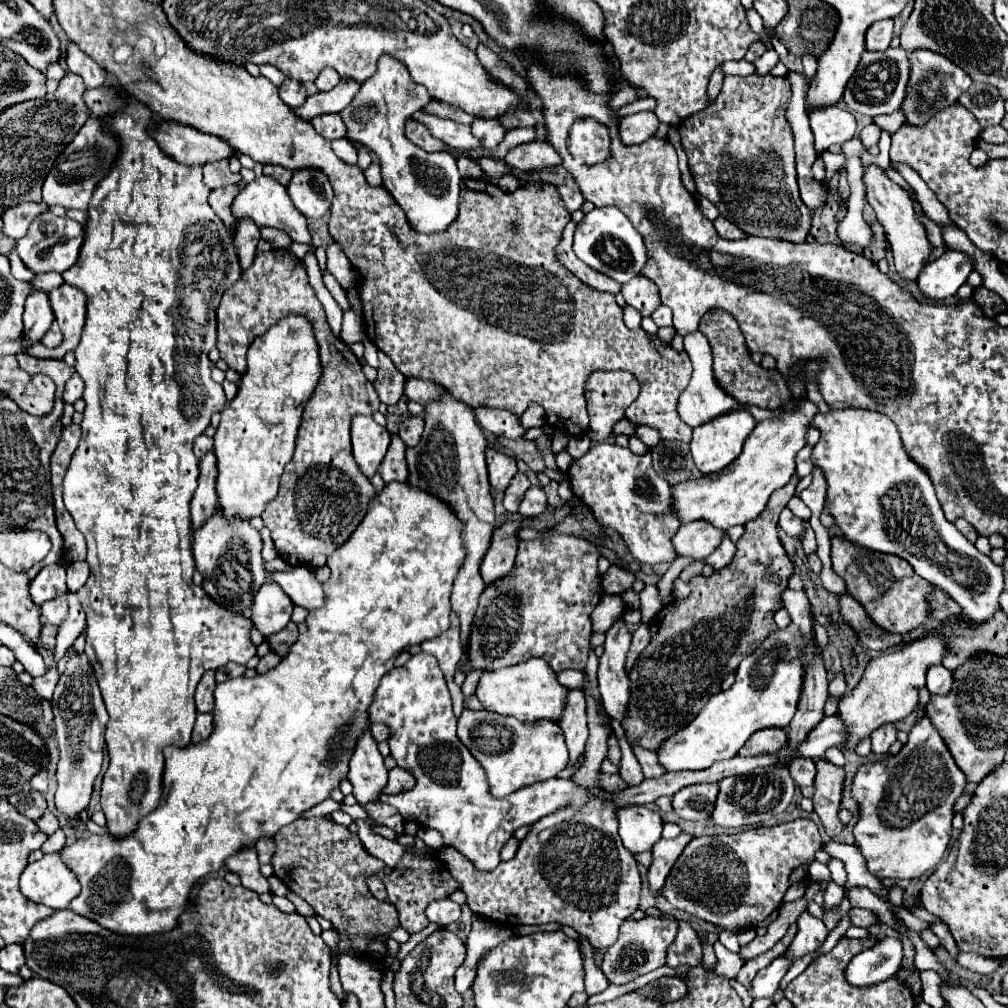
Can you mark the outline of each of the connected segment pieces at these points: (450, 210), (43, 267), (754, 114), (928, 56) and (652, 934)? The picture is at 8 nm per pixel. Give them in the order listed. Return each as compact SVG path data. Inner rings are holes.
M382 55L374 77L362 83L354 103L346 107L340 117L346 123L346 137L350 141L370 147L382 167L382 183L392 193L396 203L404 209L410 225L418 233L444 231L458 215L458 167L452 155L424 155L420 147L404 137L404 123L414 111L432 101L426 87L420 87L408 77L406 67L390 55Z
M48 211L32 221L28 233L16 243L16 249L20 259L32 273L50 273L50 271L64 273L76 263L82 241L84 241L84 227L80 223L68 217L56 217Z
M774 75L724 77L724 85L716 103L684 119L678 131L682 149L688 155L692 177L696 181L696 191L702 197L710 199L718 207L722 217L738 225L746 235L804 243L810 233L812 213L798 195L794 171L794 139L790 125L782 115L786 111L788 99L790 99L790 83L786 77Z
M912 51L908 53L910 61L912 61L912 75L910 75L910 85L908 85L908 95L902 103L902 111L906 113L906 123L912 125L922 125L926 123L934 113L938 113L942 107L948 107L952 103L958 101L958 95L962 95L962 91L968 91L972 85L972 79L958 69L958 65L954 65L950 59L936 55L932 51Z
M672 915L662 917L644 917L644 919L626 919L618 941L606 949L602 959L602 971L606 979L614 985L626 985L640 975L646 975L666 963L666 951L674 943L678 933L678 921Z

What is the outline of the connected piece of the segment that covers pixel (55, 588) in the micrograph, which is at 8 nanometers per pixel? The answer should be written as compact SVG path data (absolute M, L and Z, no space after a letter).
M48 565L44 567L32 581L30 581L30 597L36 605L44 601L56 599L66 593L66 571L62 565Z

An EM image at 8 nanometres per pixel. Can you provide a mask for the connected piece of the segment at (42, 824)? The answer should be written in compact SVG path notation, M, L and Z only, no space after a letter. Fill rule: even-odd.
M46 811L36 823L38 823L38 827L40 827L44 833L48 833L48 835L54 833L54 831L60 827L60 825L58 825L58 817L56 817L54 813L50 813L50 811Z

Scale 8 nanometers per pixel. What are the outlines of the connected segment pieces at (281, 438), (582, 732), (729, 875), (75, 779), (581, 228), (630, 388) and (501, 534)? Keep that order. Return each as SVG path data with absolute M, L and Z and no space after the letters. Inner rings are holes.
M290 315L286 319L282 319L278 325L270 327L262 337L258 337L250 349L248 349L248 369L246 373L242 375L242 381L240 381L240 387L238 387L238 395L222 409L222 421L216 429L216 435L214 435L214 455L216 455L216 467L218 467L218 477L216 477L216 493L218 493L218 509L222 511L222 515L234 523L234 521L250 521L252 517L260 517L266 503L272 501L276 495L278 495L278 485L280 485L280 477L282 477L282 471L284 471L284 465L292 459L292 453L294 453L294 439L296 439L296 431L298 431L298 425L300 425L300 417L302 417L302 411L304 411L304 405L306 401L312 397L312 391L320 379L320 373L322 373L322 365L320 365L320 357L318 357L318 345L316 345L316 339L314 339L314 331L312 331L312 325L308 323L306 317L302 315Z
M570 689L568 691L568 703L566 703L566 711L560 717L558 725L564 731L566 737L566 745L570 751L570 765L574 765L574 761L578 759L578 755L582 753L582 749L586 747L586 739L588 739L588 723L586 723L586 699L584 693L580 689Z
M796 819L792 823L776 827L758 827L732 835L712 835L692 839L676 865L672 867L662 895L678 909L714 925L720 925L728 931L738 931L738 927L754 927L762 923L774 909L780 907L786 889L790 887L790 875L796 867L810 867L816 859L816 851L824 847L820 839L818 825L812 819Z
M70 651L66 671L60 675L54 699L54 725L56 739L60 745L60 763L58 763L58 791L56 807L70 817L70 823L76 823L76 817L82 809L88 807L94 779L100 773L102 749L104 749L104 727L108 723L108 713L104 707L102 691L94 679L94 669L86 659L86 653Z
M614 207L594 209L584 215L574 233L574 253L586 265L604 275L610 275L618 283L628 283L634 279L646 263L646 249L640 233L634 231L634 225L628 221L628 217Z
M596 371L596 373L592 373L588 379L590 427L588 427L586 435L592 441L606 441L612 435L614 423L624 417L626 409L630 407L630 403L634 403L638 393L640 393L638 379L634 379L634 375L630 375L628 371Z
M504 523L494 531L492 545L486 553L486 559L480 565L482 579L486 583L494 583L496 579L502 579L502 575L508 575L514 567L516 557L516 531L520 529L520 523Z

